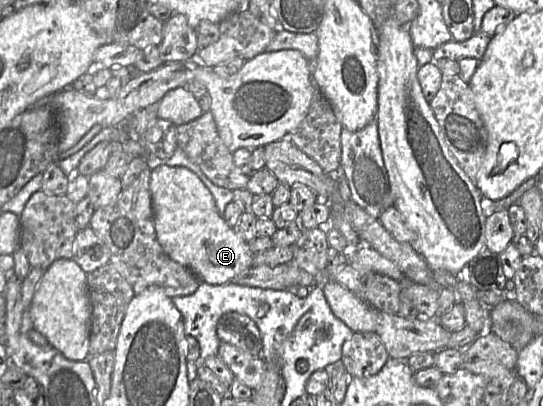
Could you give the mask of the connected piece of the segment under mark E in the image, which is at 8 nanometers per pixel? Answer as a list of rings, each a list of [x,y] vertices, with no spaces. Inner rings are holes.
[[[158,165],[151,170],[150,192],[159,244],[173,261],[191,270],[201,282],[226,284],[253,266],[254,254],[248,242],[219,215],[211,192],[196,174],[184,167]]]

